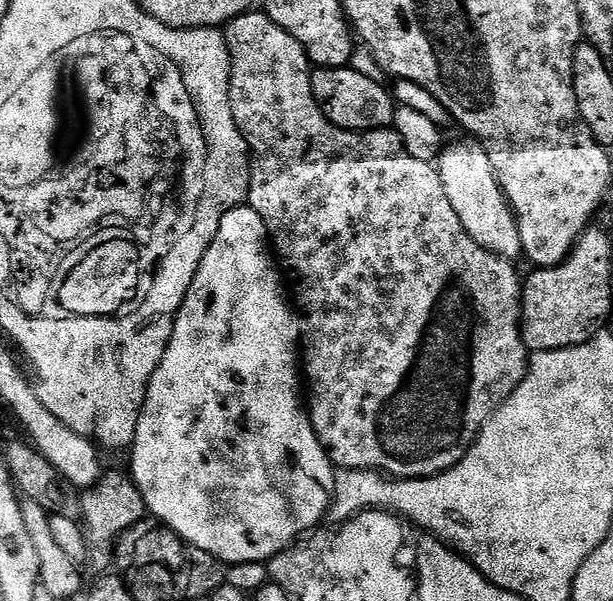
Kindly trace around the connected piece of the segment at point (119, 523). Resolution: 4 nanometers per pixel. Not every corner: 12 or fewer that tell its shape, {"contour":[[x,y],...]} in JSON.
{"contour":[[105,470],[78,509],[96,573],[116,540],[145,518],[127,470]]}

